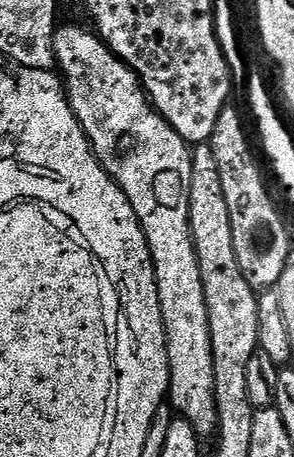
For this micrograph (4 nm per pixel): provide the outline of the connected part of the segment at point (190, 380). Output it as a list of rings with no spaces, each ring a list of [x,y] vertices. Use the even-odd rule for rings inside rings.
[[[59,26],[54,32],[54,58],[56,60],[57,70],[60,72],[61,78],[64,80],[66,95],[70,99],[70,108],[76,113],[76,117],[80,121],[80,125],[84,129],[84,133],[88,137],[91,147],[94,148],[94,155],[100,161],[100,165],[108,174],[116,181],[116,185],[124,193],[124,197],[128,197],[128,201],[132,205],[132,209],[136,213],[136,217],[140,221],[140,225],[146,234],[146,240],[150,246],[152,253],[152,261],[154,262],[154,272],[156,273],[156,281],[158,282],[158,296],[160,297],[160,309],[164,317],[164,329],[166,330],[166,344],[168,345],[168,361],[170,362],[170,389],[168,392],[169,406],[174,406],[179,416],[188,420],[194,426],[199,436],[213,436],[218,429],[218,410],[216,409],[216,377],[214,376],[214,366],[212,365],[212,333],[208,325],[208,305],[204,297],[204,281],[200,281],[200,261],[196,261],[196,249],[194,248],[194,238],[192,237],[192,229],[190,228],[190,190],[192,189],[192,147],[183,141],[180,133],[176,133],[176,129],[172,129],[172,125],[168,125],[168,121],[163,115],[159,115],[154,110],[144,88],[142,82],[138,79],[135,71],[128,66],[122,59],[119,59],[101,38],[93,30],[85,31],[82,27],[62,27]]]

